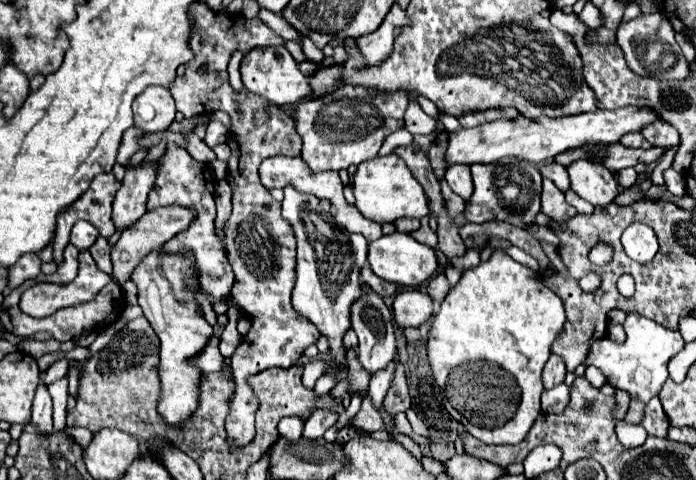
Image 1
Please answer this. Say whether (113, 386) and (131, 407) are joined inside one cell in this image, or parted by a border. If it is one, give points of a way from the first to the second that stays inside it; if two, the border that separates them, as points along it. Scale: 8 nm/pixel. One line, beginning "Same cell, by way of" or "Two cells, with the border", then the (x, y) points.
Same cell, by way of (124, 395)

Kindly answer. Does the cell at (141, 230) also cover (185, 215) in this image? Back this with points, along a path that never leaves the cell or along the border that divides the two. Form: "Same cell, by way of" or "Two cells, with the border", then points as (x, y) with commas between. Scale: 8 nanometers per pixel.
Same cell, by way of (180, 225)

